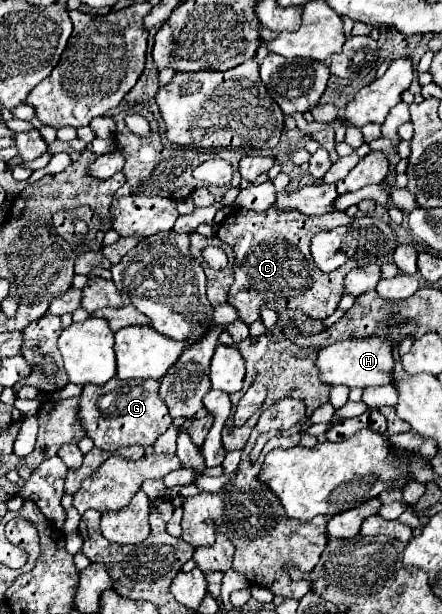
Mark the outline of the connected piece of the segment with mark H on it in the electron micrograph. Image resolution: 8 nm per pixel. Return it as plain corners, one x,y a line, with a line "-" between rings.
381,337
369,339
347,339
335,345
329,345
319,351
315,359
317,375
327,385
347,385
347,387
379,387
391,383
393,355
391,343

